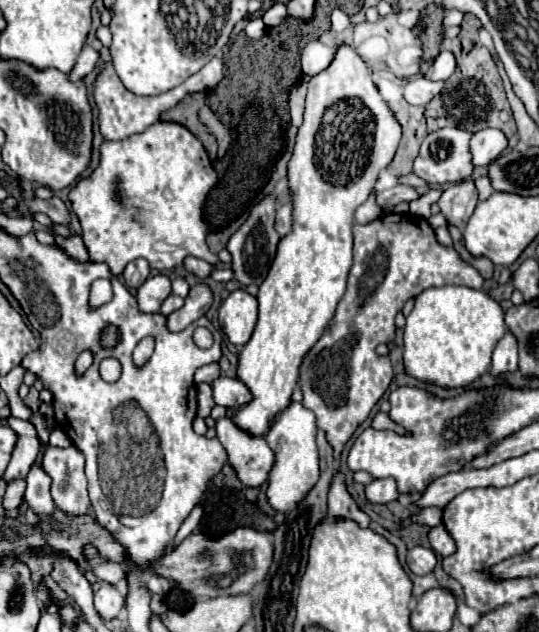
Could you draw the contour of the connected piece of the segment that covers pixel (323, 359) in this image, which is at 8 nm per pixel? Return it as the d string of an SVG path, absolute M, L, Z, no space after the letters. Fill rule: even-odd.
M386 214L368 224L354 224L354 264L348 276L348 288L342 296L332 322L328 324L322 338L316 346L306 354L300 366L300 382L298 386L304 392L302 404L316 414L316 424L320 430L326 432L328 442L334 448L334 456L338 458L346 440L354 434L360 422L364 422L382 394L388 390L392 382L392 364L388 356L378 356L376 346L380 342L392 342L396 334L394 318L402 310L404 302L416 298L422 290L432 286L446 286L446 284L462 284L468 288L480 290L484 278L466 264L454 248L446 248L438 244L432 226L426 218L414 214Z

